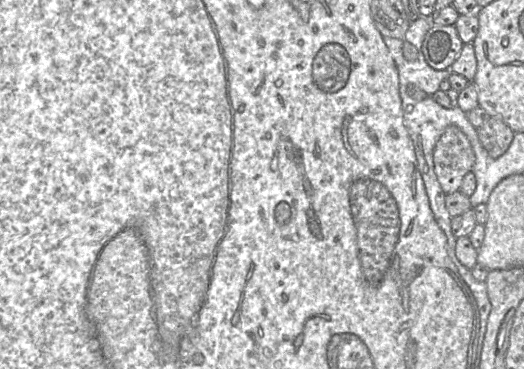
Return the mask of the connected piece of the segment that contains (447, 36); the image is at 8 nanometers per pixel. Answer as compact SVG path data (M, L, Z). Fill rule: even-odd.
M433 25L425 35L422 52L426 63L434 70L449 70L463 45L454 25Z

